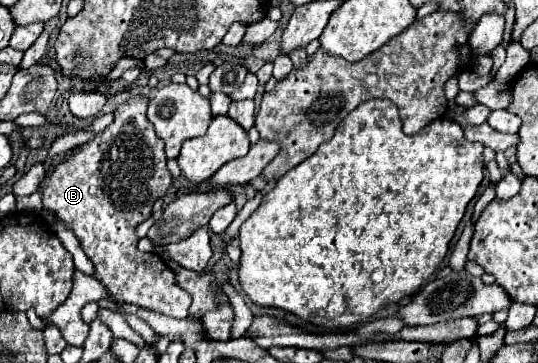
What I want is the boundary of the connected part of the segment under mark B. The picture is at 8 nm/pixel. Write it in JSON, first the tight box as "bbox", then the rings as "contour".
{"bbox":[40,97,192,319],"contour":[[[134,97],[128,103],[120,105],[114,111],[114,123],[98,133],[92,141],[84,143],[82,149],[78,149],[68,161],[60,163],[54,173],[42,181],[40,189],[44,193],[44,209],[54,211],[74,231],[84,253],[94,265],[94,277],[106,287],[114,301],[186,319],[192,297],[174,283],[174,273],[162,257],[156,257],[156,253],[142,253],[136,247],[136,227],[152,215],[154,201],[164,197],[172,183],[170,171],[166,169],[164,141],[156,135],[154,127],[146,119],[146,107],[146,97]]]}

